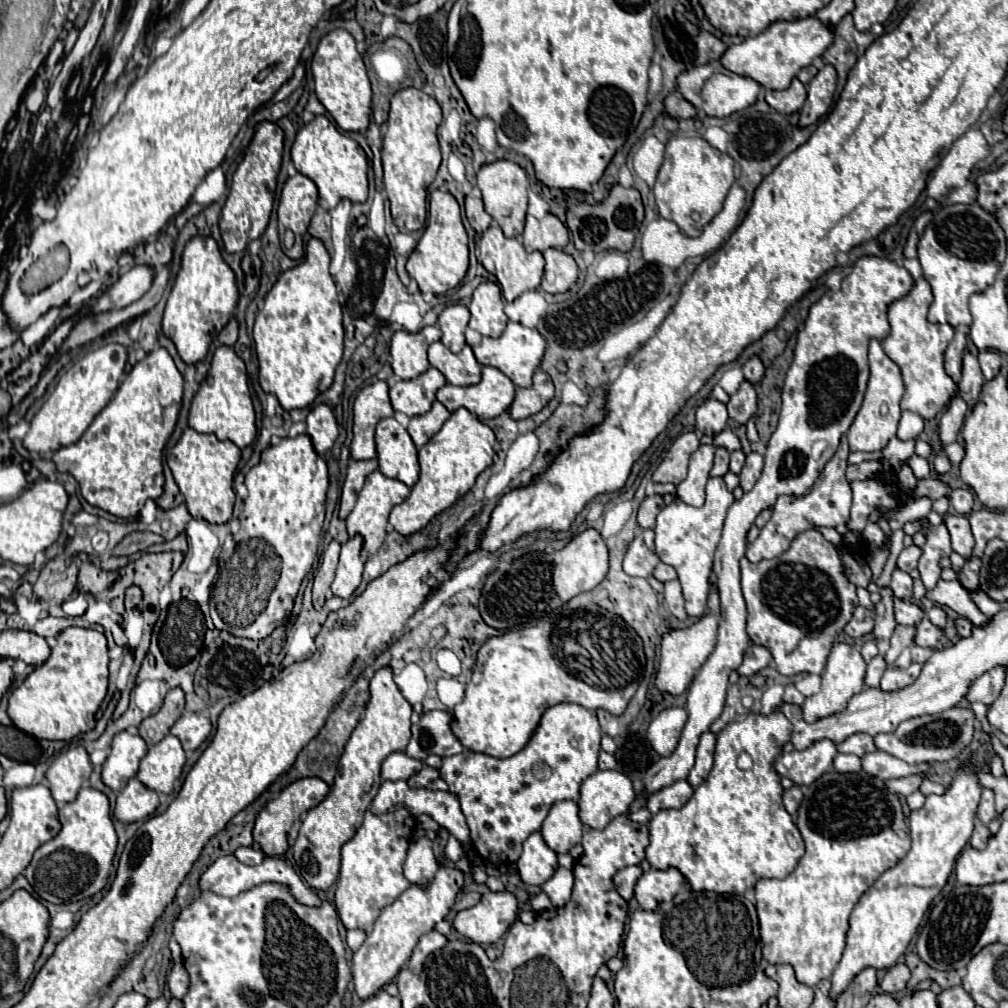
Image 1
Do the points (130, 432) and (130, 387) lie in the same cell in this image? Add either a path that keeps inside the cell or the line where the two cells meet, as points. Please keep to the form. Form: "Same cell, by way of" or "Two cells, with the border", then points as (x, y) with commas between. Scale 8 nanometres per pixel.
Same cell, by way of (129, 410)

